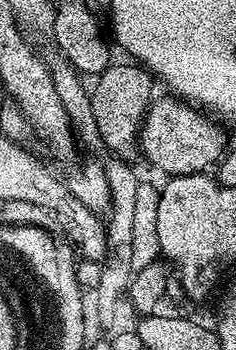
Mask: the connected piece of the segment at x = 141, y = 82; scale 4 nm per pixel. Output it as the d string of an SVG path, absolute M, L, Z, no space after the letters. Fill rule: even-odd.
M124 62L119 65L110 64L108 69L94 80L95 85L94 87L92 85L89 92L93 116L106 150L114 154L116 158L129 161L133 159L131 157L137 157L139 153L137 144L141 122L153 100L155 77L140 64Z

